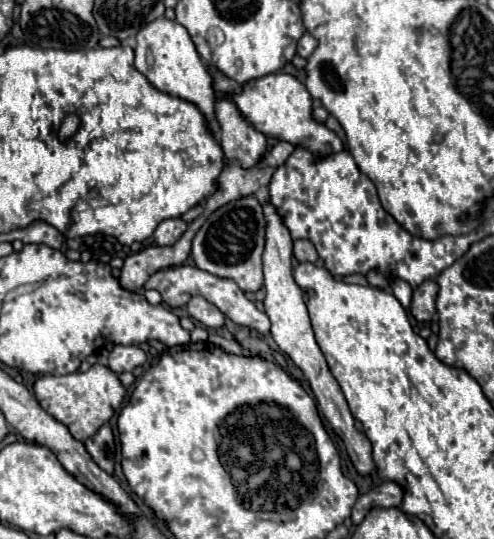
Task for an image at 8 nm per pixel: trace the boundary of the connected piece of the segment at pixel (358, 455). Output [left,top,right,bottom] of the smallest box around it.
[263,204,373,476]

